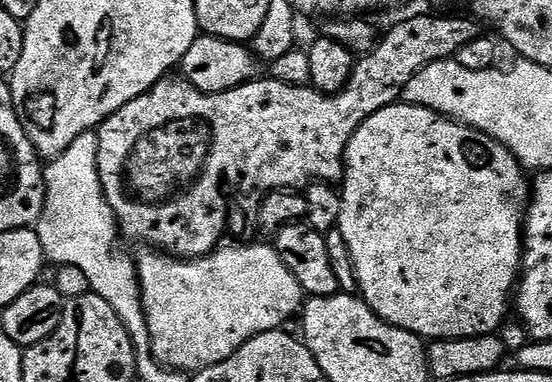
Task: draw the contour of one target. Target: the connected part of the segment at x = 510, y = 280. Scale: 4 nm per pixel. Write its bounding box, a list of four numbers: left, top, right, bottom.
[338,102,529,341]

